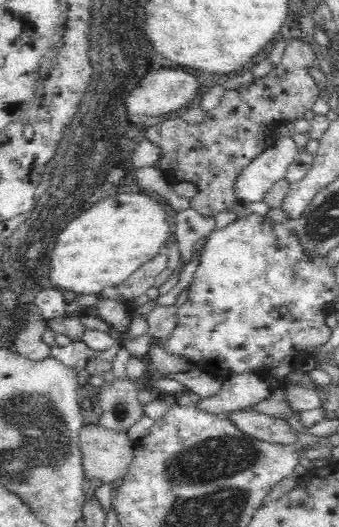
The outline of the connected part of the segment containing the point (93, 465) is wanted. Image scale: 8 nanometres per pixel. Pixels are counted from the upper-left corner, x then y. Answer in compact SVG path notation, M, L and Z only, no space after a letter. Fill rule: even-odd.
M101 423L85 424L80 429L80 450L82 451L85 483L87 483L87 480L98 477L101 480L101 484L114 483L116 486L127 473L130 463L135 457L137 446L133 442L127 436L126 431L112 430Z

